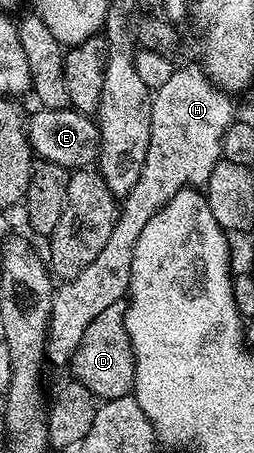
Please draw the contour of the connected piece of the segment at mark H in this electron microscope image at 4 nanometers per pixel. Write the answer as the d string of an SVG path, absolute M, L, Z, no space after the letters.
M198 64L175 69L158 88L155 88L152 93L151 142L147 142L147 158L143 158L143 170L139 170L139 180L120 201L117 221L111 230L111 238L107 238L107 246L103 246L103 250L95 254L95 262L91 262L87 270L83 270L75 278L56 285L49 315L49 332L45 336L49 364L68 365L79 346L79 338L83 338L83 330L87 330L87 326L91 326L91 321L102 310L107 310L107 306L111 306L116 300L126 299L131 276L131 254L143 226L167 201L175 198L179 190L190 186L204 186L207 178L211 178L211 170L215 170L218 160L222 159L221 139L235 121L233 100L229 97L232 95L214 83L208 71Z

